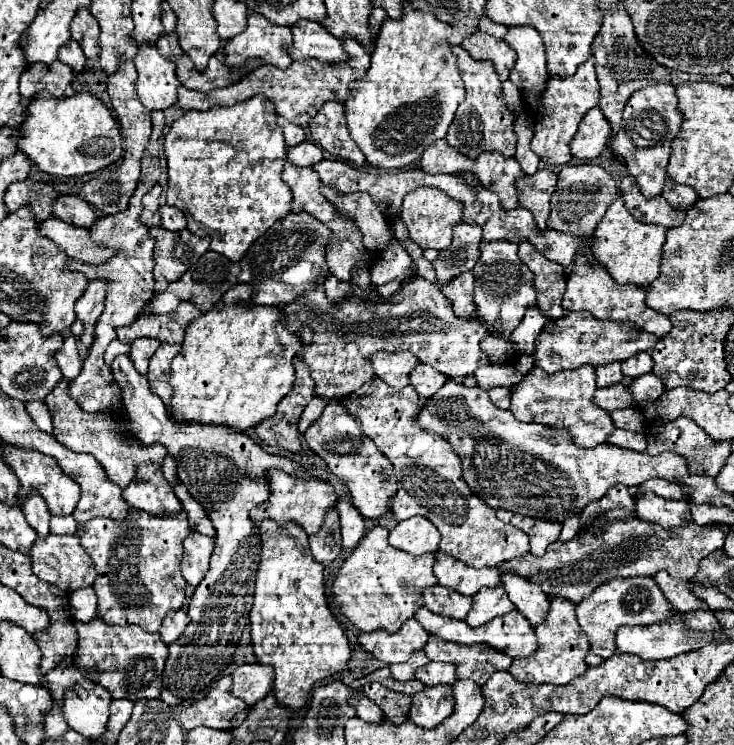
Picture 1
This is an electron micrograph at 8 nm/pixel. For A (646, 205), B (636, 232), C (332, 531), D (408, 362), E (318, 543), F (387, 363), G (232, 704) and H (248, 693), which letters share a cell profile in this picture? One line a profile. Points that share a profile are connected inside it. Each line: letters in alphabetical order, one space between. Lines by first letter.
A
B
C E
D F
G
H

